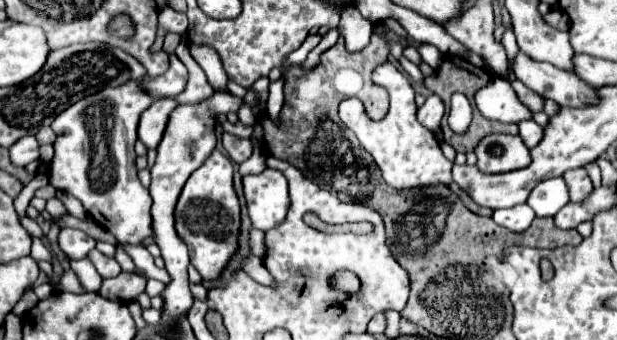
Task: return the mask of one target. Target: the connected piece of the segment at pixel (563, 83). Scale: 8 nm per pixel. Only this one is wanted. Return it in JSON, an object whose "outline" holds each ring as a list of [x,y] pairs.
{"outline":[[[521,52],[515,56],[511,70],[525,86],[535,90],[543,98],[555,100],[559,106],[585,108],[597,106],[601,100],[597,88],[581,80],[577,74],[563,72],[545,62],[535,62]]]}

